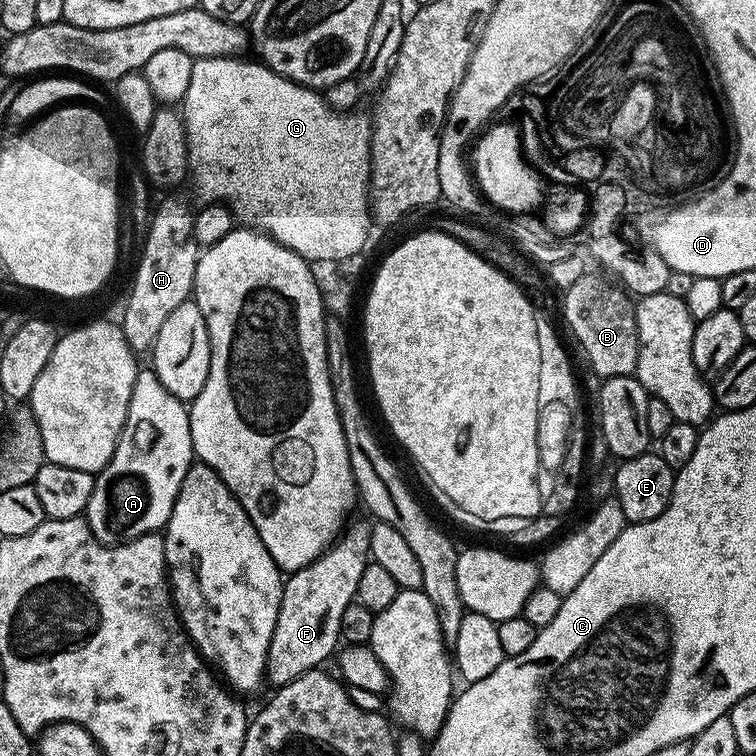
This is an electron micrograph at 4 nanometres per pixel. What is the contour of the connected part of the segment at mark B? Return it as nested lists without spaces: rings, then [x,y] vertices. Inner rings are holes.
[[[586,274],[578,278],[574,286],[563,289],[564,320],[568,323],[569,330],[576,335],[589,366],[600,375],[600,378],[630,376],[635,373],[638,366],[640,345],[636,306],[633,297],[619,283],[600,276]]]

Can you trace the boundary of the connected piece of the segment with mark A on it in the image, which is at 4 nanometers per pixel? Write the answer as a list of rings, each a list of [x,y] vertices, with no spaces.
[[[151,367],[139,369],[134,378],[134,390],[130,390],[130,406],[126,410],[126,422],[122,434],[114,446],[110,462],[101,472],[95,473],[94,490],[90,490],[90,502],[86,509],[86,519],[94,538],[109,546],[125,544],[139,536],[160,532],[167,524],[188,467],[194,462],[192,439],[190,438],[189,405],[174,398]]]

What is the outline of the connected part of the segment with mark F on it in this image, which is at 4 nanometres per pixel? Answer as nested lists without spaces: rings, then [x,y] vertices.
[[[350,524],[317,560],[285,579],[282,606],[278,610],[278,622],[268,647],[266,680],[269,685],[289,684],[310,669],[320,668],[323,660],[337,651],[341,643],[342,613],[355,601],[358,578],[362,578],[370,546],[369,525]]]

